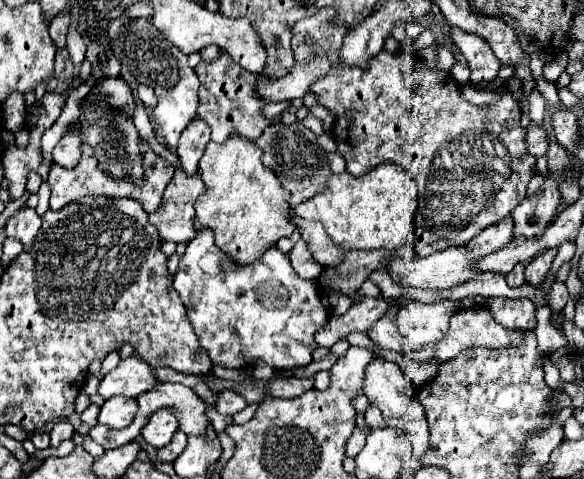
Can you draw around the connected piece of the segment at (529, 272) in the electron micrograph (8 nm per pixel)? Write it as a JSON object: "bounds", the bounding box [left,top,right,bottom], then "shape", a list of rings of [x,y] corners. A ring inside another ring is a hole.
{"bounds":[525,249,558,286],"shape":[[[550,249],[550,251],[534,257],[530,264],[525,267],[526,282],[534,286],[540,284],[548,271],[550,271],[550,265],[552,265],[556,253],[558,253],[556,249]]]}

